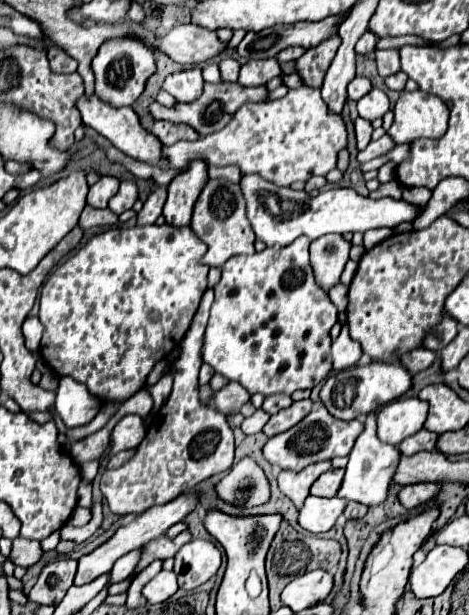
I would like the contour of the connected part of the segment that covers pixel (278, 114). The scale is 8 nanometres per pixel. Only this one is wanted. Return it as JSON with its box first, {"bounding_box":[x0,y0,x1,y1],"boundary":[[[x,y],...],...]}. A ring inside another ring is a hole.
{"bounding_box":[82,86,348,186],"boundary":[[[302,86],[298,90],[290,90],[280,100],[268,100],[268,102],[248,102],[244,104],[232,120],[218,132],[200,136],[200,140],[194,142],[176,142],[172,146],[164,148],[164,154],[170,158],[170,168],[154,168],[144,162],[132,160],[130,156],[124,156],[110,140],[104,140],[104,136],[92,132],[92,128],[82,126],[84,134],[90,136],[98,148],[102,148],[110,162],[122,164],[126,170],[130,170],[136,178],[142,180],[154,180],[158,186],[168,186],[172,176],[176,176],[180,170],[188,166],[194,158],[206,158],[210,166],[238,166],[242,174],[260,174],[262,178],[280,184],[290,186],[292,182],[306,182],[312,176],[326,176],[332,168],[336,168],[338,152],[346,150],[348,146],[348,132],[342,114],[330,112],[328,104],[324,104],[318,88]]]}

